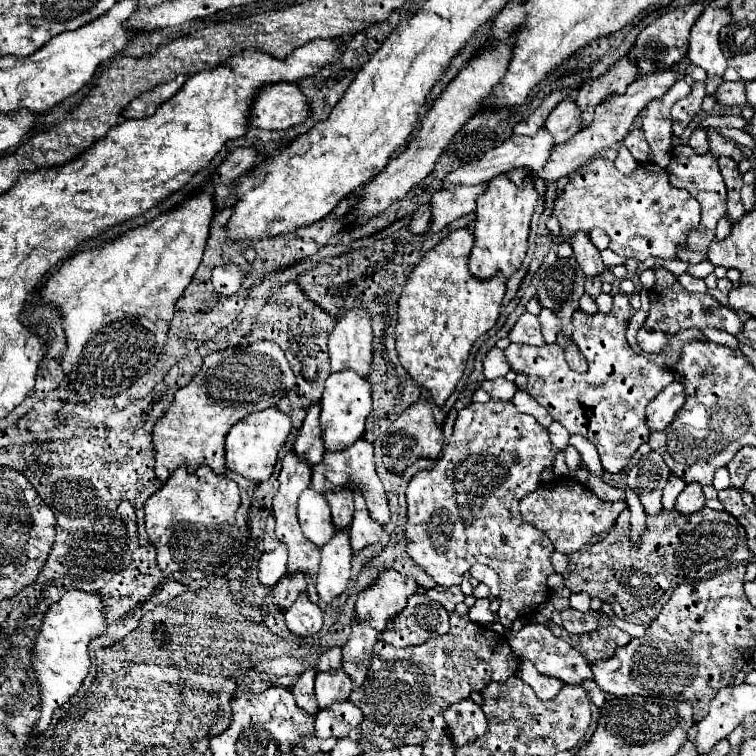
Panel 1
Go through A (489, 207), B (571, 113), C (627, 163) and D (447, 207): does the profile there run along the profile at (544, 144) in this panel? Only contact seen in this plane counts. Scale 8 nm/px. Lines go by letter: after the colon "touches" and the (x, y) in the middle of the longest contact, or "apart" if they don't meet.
A: touches (496, 175)
B: touches (551, 134)
C: apart
D: touches (464, 184)

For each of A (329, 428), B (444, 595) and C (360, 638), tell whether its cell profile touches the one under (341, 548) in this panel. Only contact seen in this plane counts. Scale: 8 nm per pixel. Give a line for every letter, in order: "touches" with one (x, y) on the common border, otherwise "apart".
A: apart
B: apart
C: apart

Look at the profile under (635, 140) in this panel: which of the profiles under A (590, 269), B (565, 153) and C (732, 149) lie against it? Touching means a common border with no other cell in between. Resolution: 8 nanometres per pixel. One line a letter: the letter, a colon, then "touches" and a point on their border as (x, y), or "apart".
A: apart
B: touches (625, 137)
C: apart

